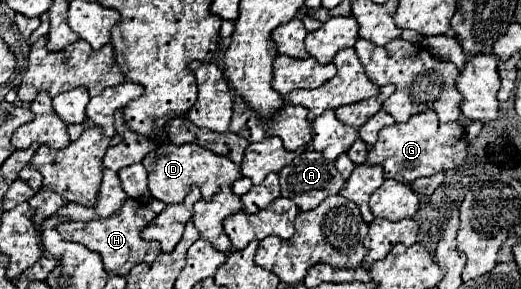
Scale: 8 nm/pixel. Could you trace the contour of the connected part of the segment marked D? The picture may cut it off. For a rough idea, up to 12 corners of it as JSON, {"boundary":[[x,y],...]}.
{"boundary":[[165,143],[143,159],[151,195],[181,203],[191,185],[209,201],[239,165],[195,143]]}

